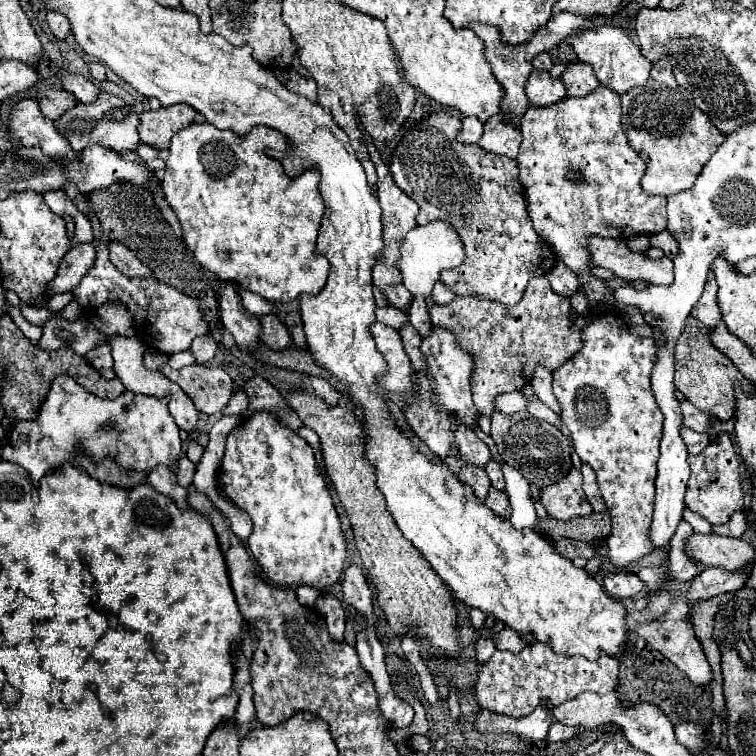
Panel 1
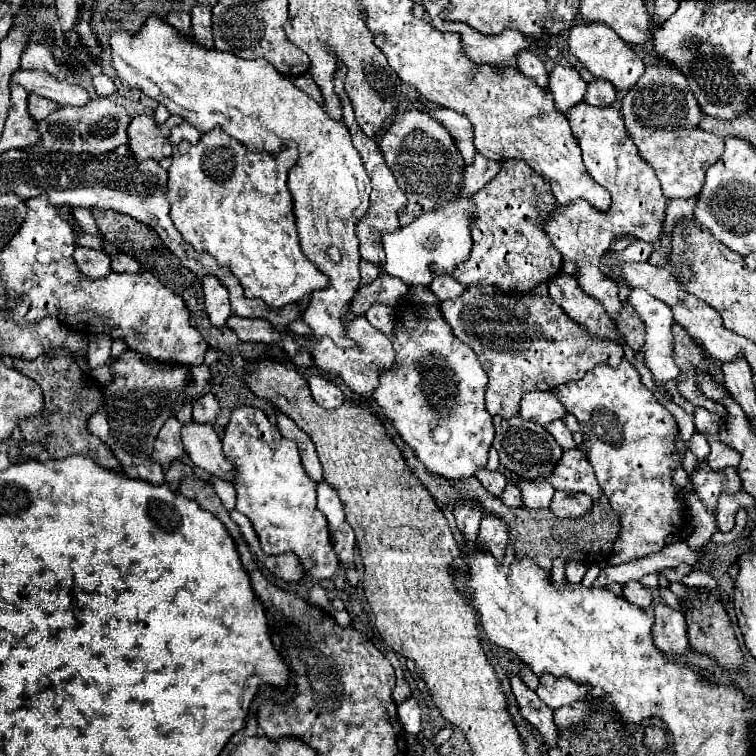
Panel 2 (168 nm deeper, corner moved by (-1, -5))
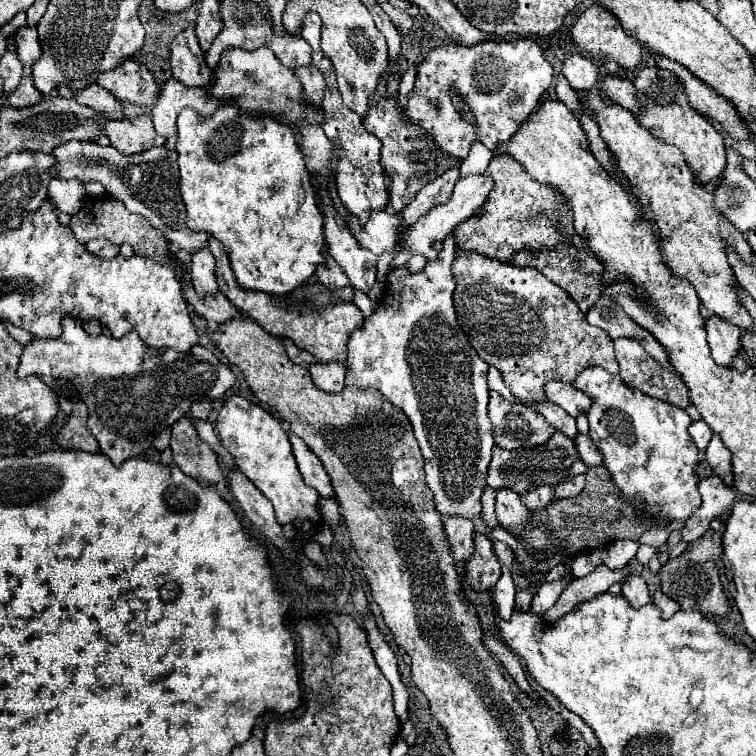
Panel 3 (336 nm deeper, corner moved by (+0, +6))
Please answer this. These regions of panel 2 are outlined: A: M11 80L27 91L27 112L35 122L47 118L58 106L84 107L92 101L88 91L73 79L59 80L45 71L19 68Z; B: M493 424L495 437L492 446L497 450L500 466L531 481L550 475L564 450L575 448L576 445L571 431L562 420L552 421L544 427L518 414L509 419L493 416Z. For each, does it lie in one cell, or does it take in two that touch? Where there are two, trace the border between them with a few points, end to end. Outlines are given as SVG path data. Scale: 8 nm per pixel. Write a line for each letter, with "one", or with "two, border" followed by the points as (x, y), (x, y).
A: two, border (28, 94), (34, 93), (44, 96), (53, 100), (58, 105)
B: two, border (545, 427), (554, 439), (563, 450)

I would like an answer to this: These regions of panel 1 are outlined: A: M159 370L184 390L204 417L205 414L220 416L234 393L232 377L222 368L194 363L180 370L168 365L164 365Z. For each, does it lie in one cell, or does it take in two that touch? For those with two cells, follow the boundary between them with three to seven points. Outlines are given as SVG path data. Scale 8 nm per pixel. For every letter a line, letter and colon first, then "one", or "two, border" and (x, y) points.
A: one

